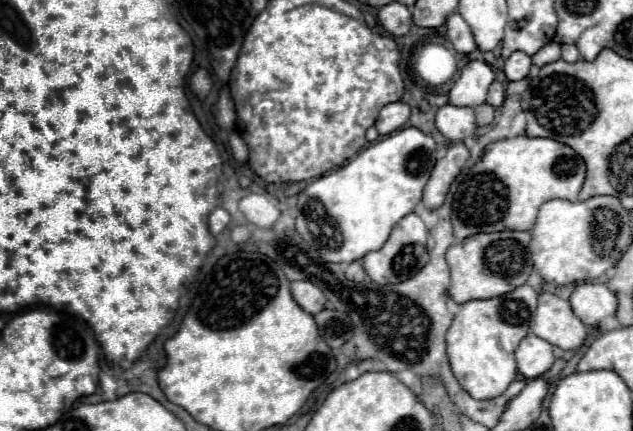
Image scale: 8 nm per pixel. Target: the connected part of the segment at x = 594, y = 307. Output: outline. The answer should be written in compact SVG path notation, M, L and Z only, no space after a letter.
M577 283L569 303L573 313L591 327L597 327L605 317L615 315L617 297L603 283Z

